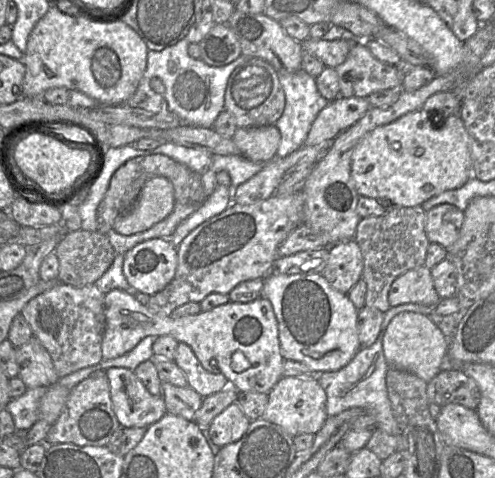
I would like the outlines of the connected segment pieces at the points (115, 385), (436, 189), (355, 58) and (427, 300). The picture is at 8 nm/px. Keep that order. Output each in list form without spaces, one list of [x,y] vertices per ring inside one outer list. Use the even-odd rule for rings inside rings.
[[[110,367],[106,374],[113,409],[121,427],[147,428],[167,413],[163,396],[152,395],[130,369]]]
[[[421,108],[366,134],[355,147],[351,161],[351,177],[359,197],[388,200],[395,207],[415,207],[447,190],[462,187],[473,177],[470,139],[462,118],[445,113],[438,124],[433,124]]]
[[[365,41],[355,43],[346,60],[334,69],[338,74],[341,97],[368,97],[377,91],[402,88],[404,76],[395,65],[383,63],[375,58]]]
[[[423,265],[398,276],[390,287],[388,300],[391,307],[408,303],[437,306],[441,298],[435,289],[431,269]]]

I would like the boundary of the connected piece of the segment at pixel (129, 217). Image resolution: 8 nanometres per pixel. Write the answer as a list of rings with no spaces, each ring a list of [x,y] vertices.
[[[156,176],[143,185],[134,205],[113,224],[122,235],[132,235],[151,228],[165,219],[174,209],[175,197],[172,182]]]

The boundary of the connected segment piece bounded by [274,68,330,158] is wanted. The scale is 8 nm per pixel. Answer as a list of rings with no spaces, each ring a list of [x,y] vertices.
[[[302,68],[295,72],[278,70],[278,77],[285,93],[285,108],[274,125],[281,134],[277,157],[284,158],[304,145],[314,120],[319,112],[329,105],[330,101],[318,91],[316,79]]]

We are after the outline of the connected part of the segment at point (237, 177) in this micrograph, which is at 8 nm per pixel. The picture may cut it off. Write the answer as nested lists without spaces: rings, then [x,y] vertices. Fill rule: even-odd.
[[[213,154],[211,168],[216,173],[226,171],[231,178],[231,188],[236,189],[264,167],[264,163],[255,163],[243,155]]]

